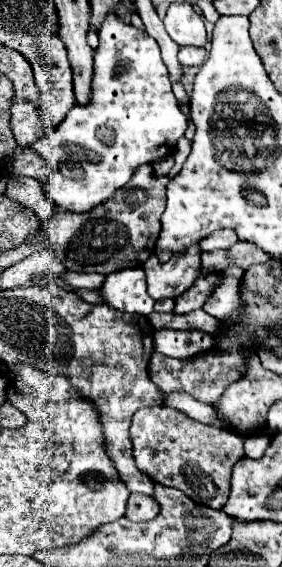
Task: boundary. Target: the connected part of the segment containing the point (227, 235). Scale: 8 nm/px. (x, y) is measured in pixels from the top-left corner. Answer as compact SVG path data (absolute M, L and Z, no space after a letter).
M218 230L210 234L204 242L200 242L202 250L218 250L218 248L232 248L236 244L238 236L232 230Z

